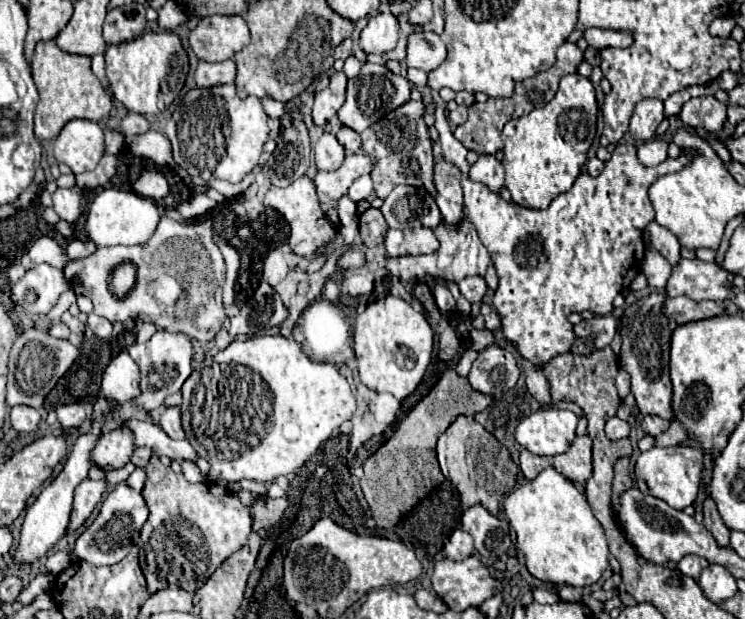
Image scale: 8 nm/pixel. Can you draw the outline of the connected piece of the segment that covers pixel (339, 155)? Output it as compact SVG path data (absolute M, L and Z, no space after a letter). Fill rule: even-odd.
M325 131L315 145L315 165L319 171L333 171L343 163L343 145L333 133Z

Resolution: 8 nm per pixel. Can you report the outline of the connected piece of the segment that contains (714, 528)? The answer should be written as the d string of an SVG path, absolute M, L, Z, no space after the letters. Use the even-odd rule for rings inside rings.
M703 477L701 483L703 483L705 493L707 493L707 495L705 495L707 499L703 499L703 515L705 515L703 525L713 533L713 537L717 539L719 545L729 547L729 529L727 529L727 525L723 523L723 519L721 519L717 507L715 507L715 501L709 497L709 477Z

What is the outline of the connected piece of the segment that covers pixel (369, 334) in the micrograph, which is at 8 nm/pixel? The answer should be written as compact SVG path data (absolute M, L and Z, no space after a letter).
M387 295L367 305L355 321L353 349L357 355L357 369L361 383L373 389L377 396L371 404L373 415L393 419L385 430L394 425L397 411L407 395L411 395L423 379L423 373L433 353L433 331L423 313L417 313L401 297Z

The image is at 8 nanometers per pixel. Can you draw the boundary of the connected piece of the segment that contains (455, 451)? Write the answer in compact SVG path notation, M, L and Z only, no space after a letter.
M460 415L438 438L436 454L443 475L459 491L462 507L481 503L483 507L487 507L487 511L491 511L491 515L499 513L499 503L503 495L511 493L511 489L515 487L519 471L507 447L503 447L493 435L489 435L473 416Z

